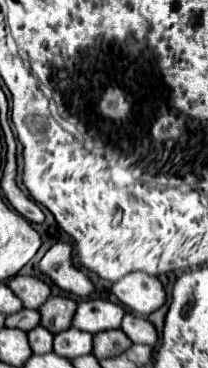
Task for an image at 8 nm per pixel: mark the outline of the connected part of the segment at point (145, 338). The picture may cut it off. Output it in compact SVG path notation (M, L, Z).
M126 314L122 324L120 324L122 332L132 340L132 344L146 344L146 346L154 346L158 340L158 334L154 330L154 326L142 318L142 316L134 316L134 314Z

